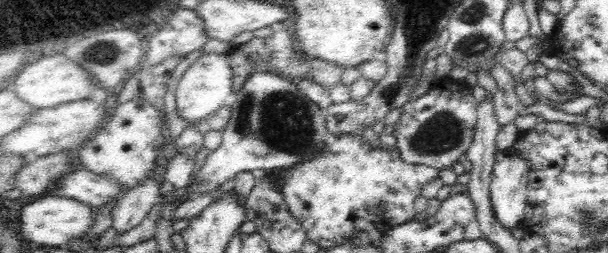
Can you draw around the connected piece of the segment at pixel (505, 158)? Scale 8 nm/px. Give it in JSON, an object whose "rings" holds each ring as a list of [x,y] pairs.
{"rings":[[[510,149],[498,151],[488,194],[495,219],[508,231],[521,227],[524,222],[529,172],[530,165],[522,155]]]}

